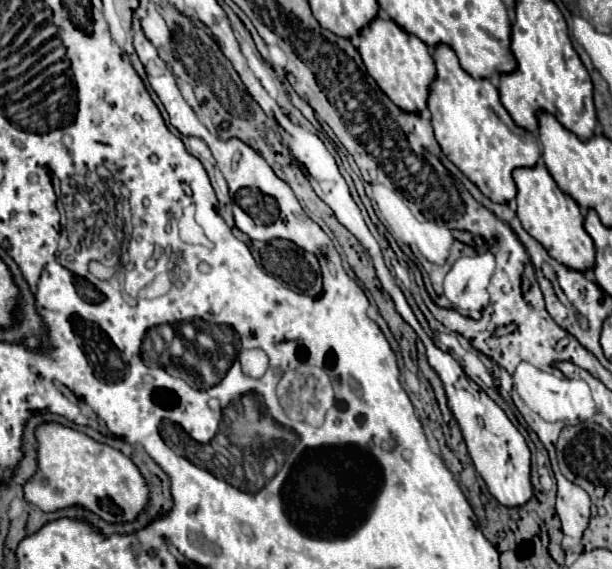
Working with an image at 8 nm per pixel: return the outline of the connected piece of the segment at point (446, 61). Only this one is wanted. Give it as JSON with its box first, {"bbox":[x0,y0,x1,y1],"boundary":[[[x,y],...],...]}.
{"bbox":[429,45,541,203],"boundary":[[[447,45],[433,49],[437,79],[431,83],[429,111],[437,143],[445,157],[457,165],[469,181],[493,203],[509,203],[517,195],[513,169],[535,167],[541,157],[541,145],[535,133],[513,123],[499,101],[499,91],[489,79],[473,79],[459,65],[457,55]]]}

